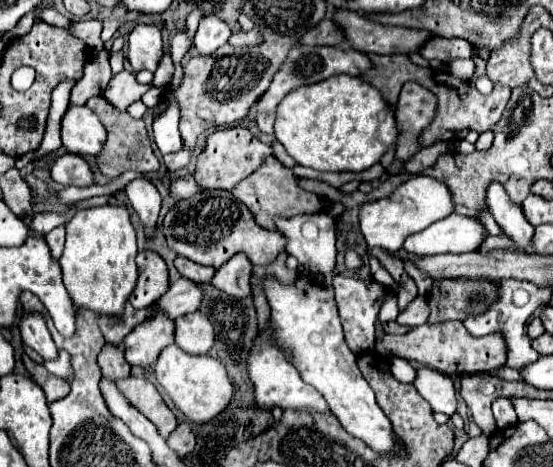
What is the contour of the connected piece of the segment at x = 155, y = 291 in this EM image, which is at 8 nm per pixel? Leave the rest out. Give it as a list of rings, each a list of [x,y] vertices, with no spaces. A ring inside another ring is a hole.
[[[142,250],[136,256],[138,264],[138,284],[130,296],[130,302],[134,308],[146,308],[152,302],[156,302],[166,290],[170,288],[168,280],[168,268],[166,262],[158,252]]]

